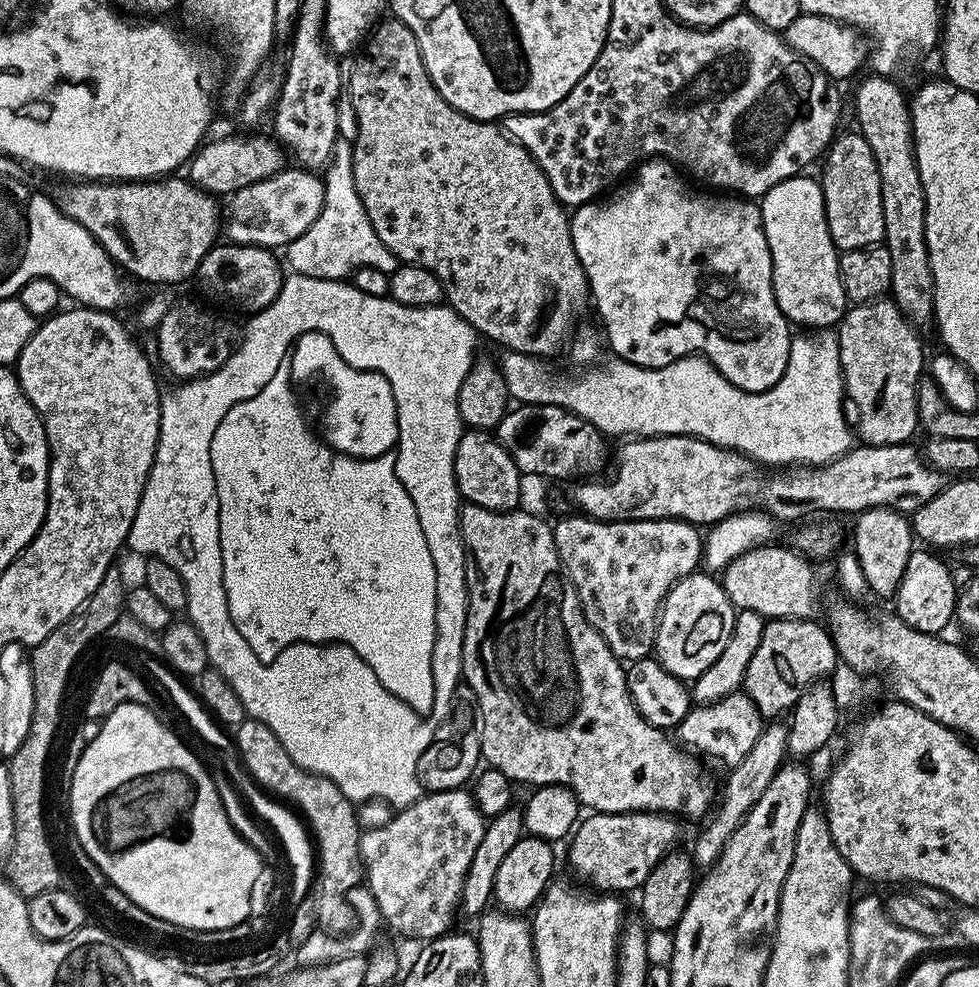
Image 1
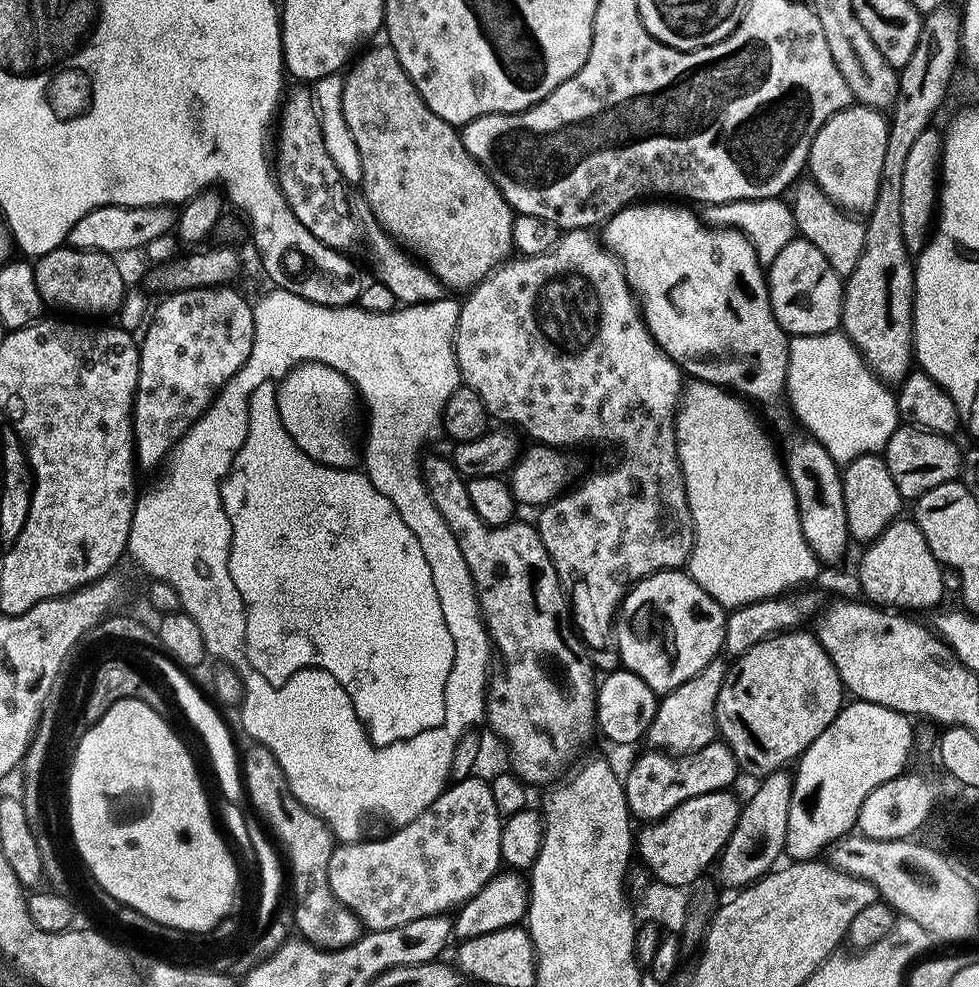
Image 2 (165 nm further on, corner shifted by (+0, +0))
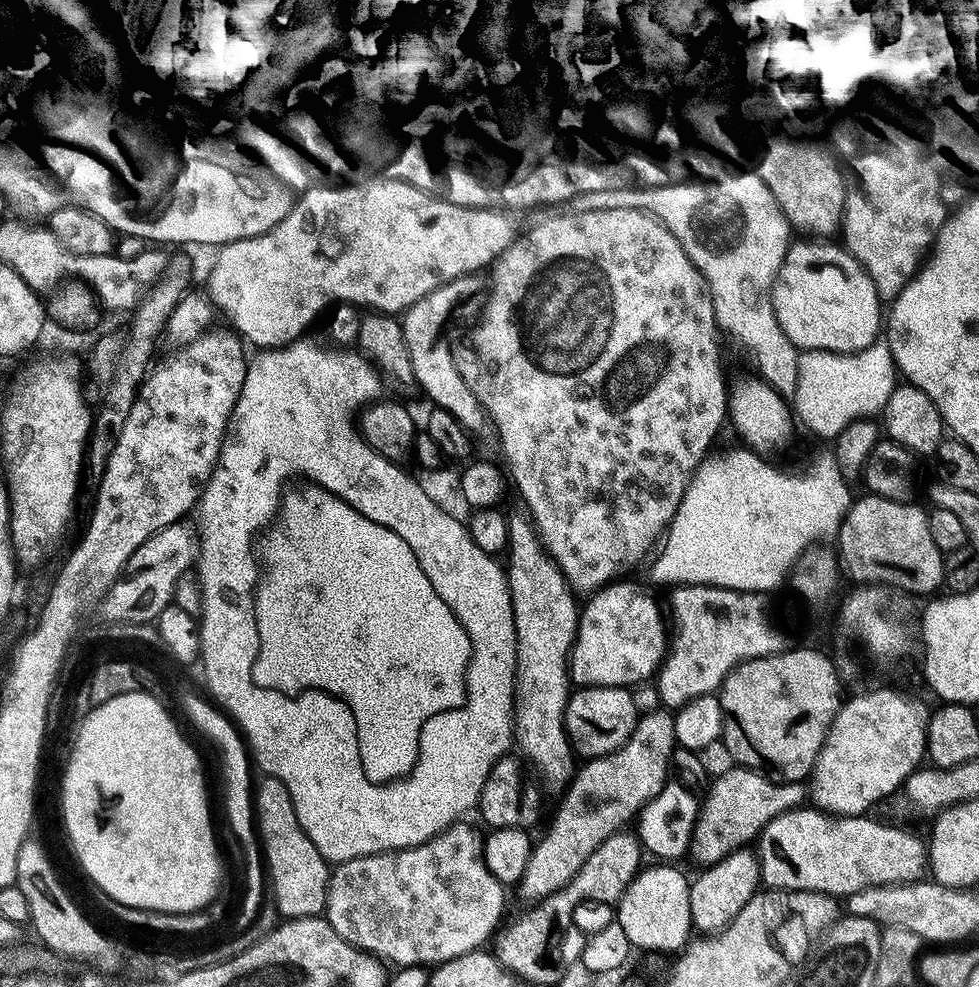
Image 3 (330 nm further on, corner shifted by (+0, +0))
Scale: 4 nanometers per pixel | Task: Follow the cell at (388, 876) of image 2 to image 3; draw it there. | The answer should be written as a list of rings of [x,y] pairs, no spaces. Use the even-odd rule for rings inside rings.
[[[468,822],[454,823],[445,832],[438,833],[433,840],[428,840],[426,843],[413,848],[401,847],[399,852],[380,852],[377,856],[359,856],[353,860],[343,860],[341,864],[335,865],[328,878],[328,893],[323,910],[323,915],[330,922],[330,926],[334,926],[334,930],[346,942],[350,942],[356,948],[361,948],[362,951],[368,952],[381,962],[387,962],[389,965],[392,963],[393,966],[400,968],[412,965],[435,966],[446,963],[450,959],[458,958],[459,955],[464,955],[467,952],[483,949],[487,945],[487,940],[493,939],[494,933],[501,923],[500,915],[504,912],[506,888],[505,885],[498,882],[498,878],[494,878],[494,874],[490,874],[490,870],[486,870],[482,832],[464,823]]]

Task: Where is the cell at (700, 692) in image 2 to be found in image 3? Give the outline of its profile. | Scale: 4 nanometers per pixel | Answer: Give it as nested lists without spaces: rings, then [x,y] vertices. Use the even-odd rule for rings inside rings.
[[[668,710],[648,712],[639,717],[636,728],[622,747],[605,756],[585,759],[575,769],[564,797],[552,816],[552,825],[541,840],[532,845],[530,862],[522,874],[518,891],[528,902],[544,900],[565,888],[580,867],[598,850],[606,838],[635,821],[641,808],[656,797],[670,780],[672,754],[678,743],[673,713]]]

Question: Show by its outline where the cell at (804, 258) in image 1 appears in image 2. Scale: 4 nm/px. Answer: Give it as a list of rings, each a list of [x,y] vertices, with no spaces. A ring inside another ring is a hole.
[[[793,238],[786,246],[782,246],[782,254],[778,254],[778,258],[767,265],[766,279],[774,318],[789,337],[826,334],[840,328],[844,280],[833,270],[830,262],[822,258],[818,246],[814,246],[809,240]]]

